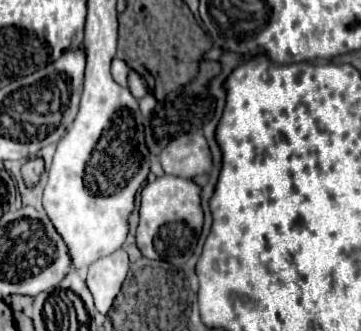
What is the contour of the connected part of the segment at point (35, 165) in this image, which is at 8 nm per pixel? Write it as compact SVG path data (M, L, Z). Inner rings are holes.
M30 160L28 164L24 164L24 166L22 166L22 176L24 176L26 184L30 184L30 186L36 184L38 176L42 174L42 168L44 168L42 160Z

